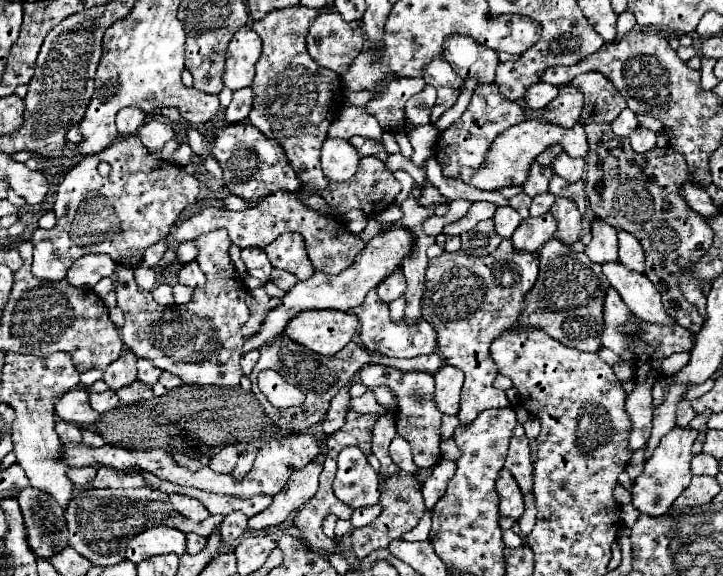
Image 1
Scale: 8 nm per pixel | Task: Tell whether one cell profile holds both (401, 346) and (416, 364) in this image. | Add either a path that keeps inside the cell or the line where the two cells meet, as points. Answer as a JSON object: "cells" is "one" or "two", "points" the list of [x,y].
{"cells":"two","points":[[373,352],[391,358],[416,358],[422,355],[438,353]]}

